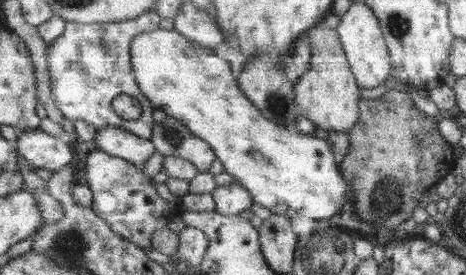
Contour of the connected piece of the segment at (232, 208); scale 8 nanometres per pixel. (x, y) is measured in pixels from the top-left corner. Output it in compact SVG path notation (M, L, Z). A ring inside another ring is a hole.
M235 180L229 185L218 186L212 193L217 201L215 210L225 215L241 214L243 210L247 210L255 204L254 195L241 181Z

